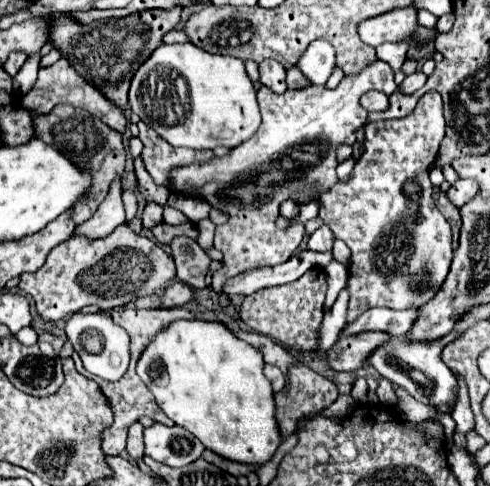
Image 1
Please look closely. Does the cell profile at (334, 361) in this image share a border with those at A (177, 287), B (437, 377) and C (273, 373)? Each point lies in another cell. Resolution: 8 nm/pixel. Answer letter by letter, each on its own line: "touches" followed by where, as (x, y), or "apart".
A: apart
B: touches (377, 348)
C: apart

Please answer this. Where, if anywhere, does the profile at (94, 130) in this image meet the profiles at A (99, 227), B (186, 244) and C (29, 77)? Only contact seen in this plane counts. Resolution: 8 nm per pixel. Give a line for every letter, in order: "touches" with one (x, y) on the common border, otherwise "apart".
A: touches (100, 202)
B: apart
C: apart

